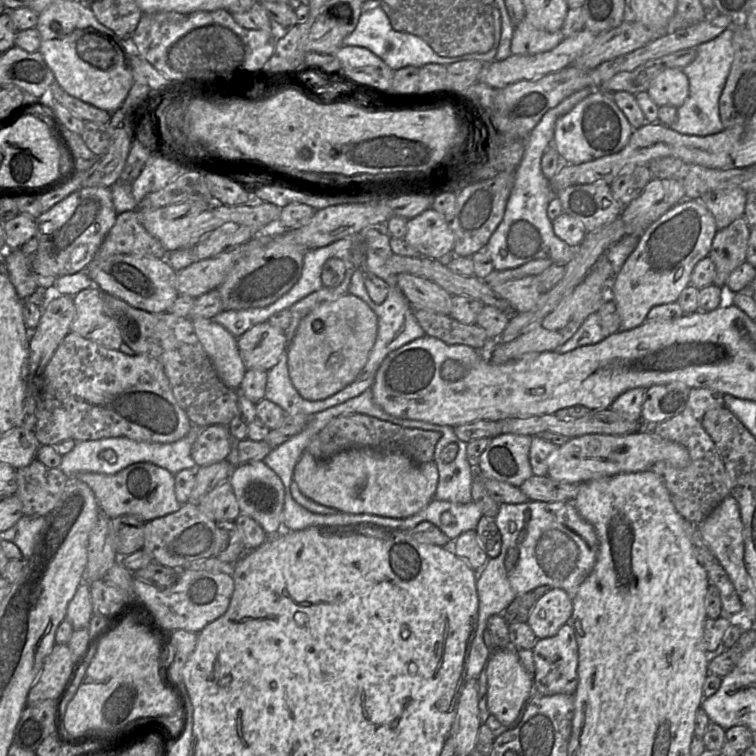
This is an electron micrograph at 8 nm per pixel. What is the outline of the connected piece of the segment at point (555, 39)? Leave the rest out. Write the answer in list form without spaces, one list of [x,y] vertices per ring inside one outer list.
[[[524,18],[514,27],[510,49],[513,55],[534,55],[552,50],[563,39],[562,30],[540,30]]]

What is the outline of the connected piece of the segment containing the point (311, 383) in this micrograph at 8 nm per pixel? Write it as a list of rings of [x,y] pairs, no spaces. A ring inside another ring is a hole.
[[[350,293],[316,306],[300,321],[288,351],[289,376],[301,397],[323,400],[352,383],[367,363],[377,332],[375,312]]]

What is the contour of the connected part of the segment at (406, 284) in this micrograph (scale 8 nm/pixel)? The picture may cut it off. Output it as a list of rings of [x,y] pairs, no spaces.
[[[400,273],[397,275],[397,286],[412,308],[449,315],[452,295],[436,283],[414,274]]]

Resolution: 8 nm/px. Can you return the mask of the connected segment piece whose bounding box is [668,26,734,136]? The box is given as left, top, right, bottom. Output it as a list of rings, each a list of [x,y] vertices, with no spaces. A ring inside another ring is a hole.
[[[733,26],[725,29],[714,39],[704,42],[696,47],[696,57],[686,67],[681,69],[689,80],[689,95],[684,104],[677,108],[677,118],[670,127],[681,134],[707,136],[717,134],[724,130],[719,115],[719,99],[725,86],[730,68],[734,59],[734,49],[732,46]]]

